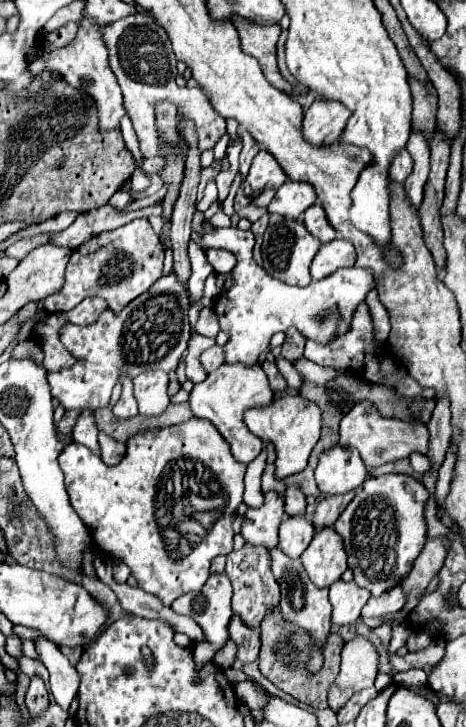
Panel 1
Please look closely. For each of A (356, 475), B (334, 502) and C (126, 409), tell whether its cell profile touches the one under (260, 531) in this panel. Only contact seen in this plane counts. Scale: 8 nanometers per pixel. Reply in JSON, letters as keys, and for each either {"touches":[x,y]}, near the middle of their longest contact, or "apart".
{"A":"apart","B":"apart","C":"apart"}

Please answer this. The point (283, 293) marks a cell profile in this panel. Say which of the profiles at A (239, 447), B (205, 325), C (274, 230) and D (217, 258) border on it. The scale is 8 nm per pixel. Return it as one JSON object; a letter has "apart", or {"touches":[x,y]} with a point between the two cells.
{"A":{"touches":[241,365]},"B":{"touches":[216,317]},"C":{"touches":[283,281]},"D":{"touches":[227,250]}}

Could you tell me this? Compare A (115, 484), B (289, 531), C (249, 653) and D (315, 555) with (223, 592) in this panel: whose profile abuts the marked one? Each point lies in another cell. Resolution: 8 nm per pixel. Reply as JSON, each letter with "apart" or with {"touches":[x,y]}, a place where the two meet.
{"A":{"touches":[191,591]},"B":"apart","C":{"touches":[227,626]},"D":"apart"}

